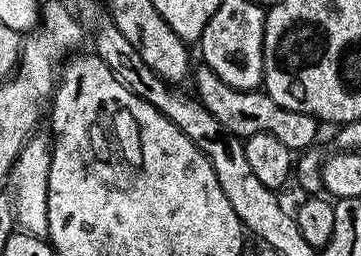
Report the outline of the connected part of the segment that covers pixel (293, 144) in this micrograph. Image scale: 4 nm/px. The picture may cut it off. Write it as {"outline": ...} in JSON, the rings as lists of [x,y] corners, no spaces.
{"outline":[[[202,68],[198,74],[196,98],[202,102],[204,108],[212,116],[218,117],[223,122],[226,129],[243,140],[251,138],[253,134],[259,134],[261,131],[268,131],[290,151],[299,152],[298,150],[304,149],[305,146],[312,145],[314,137],[318,134],[318,121],[310,114],[284,109],[276,104],[264,90],[234,90],[230,86],[225,86],[209,68]]]}

